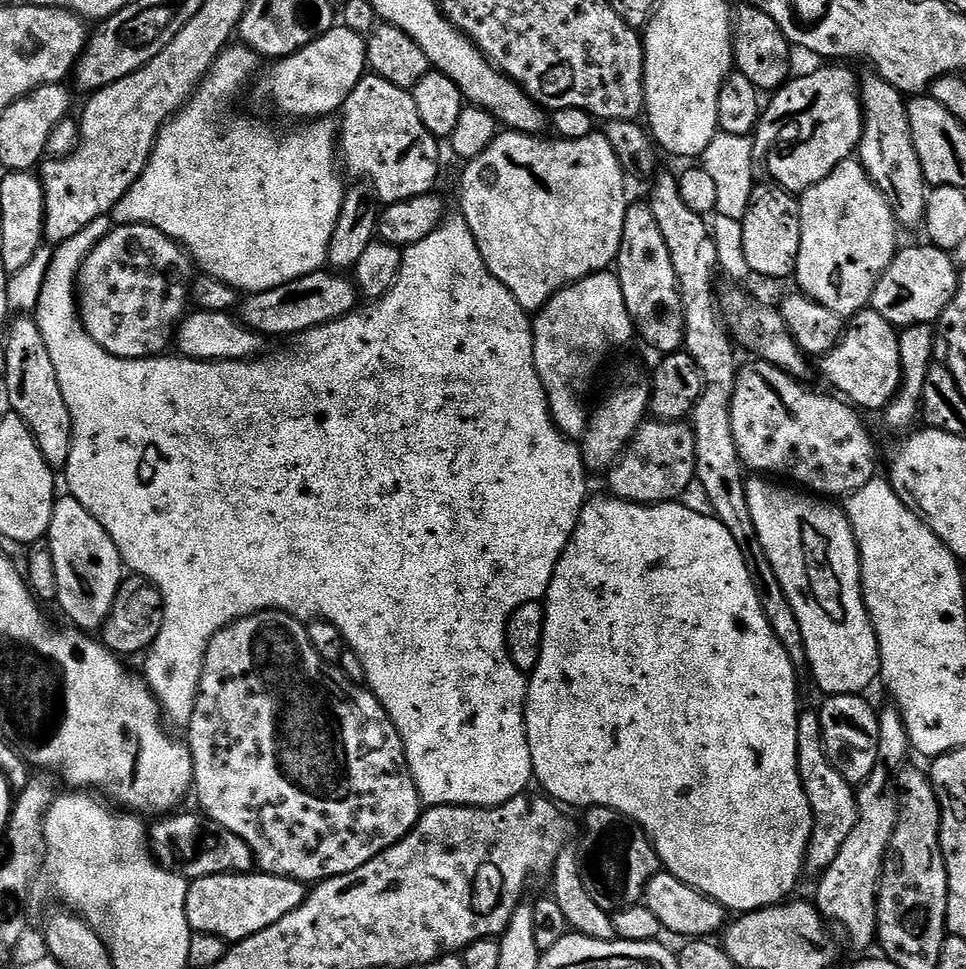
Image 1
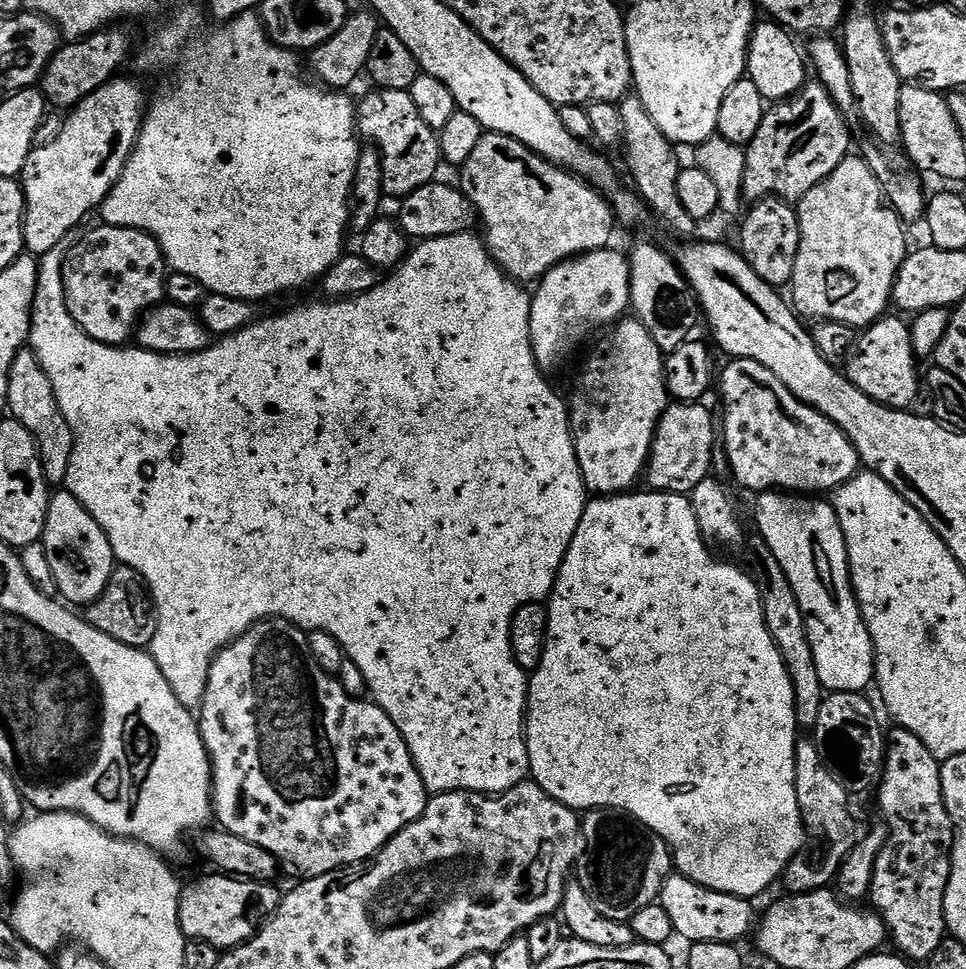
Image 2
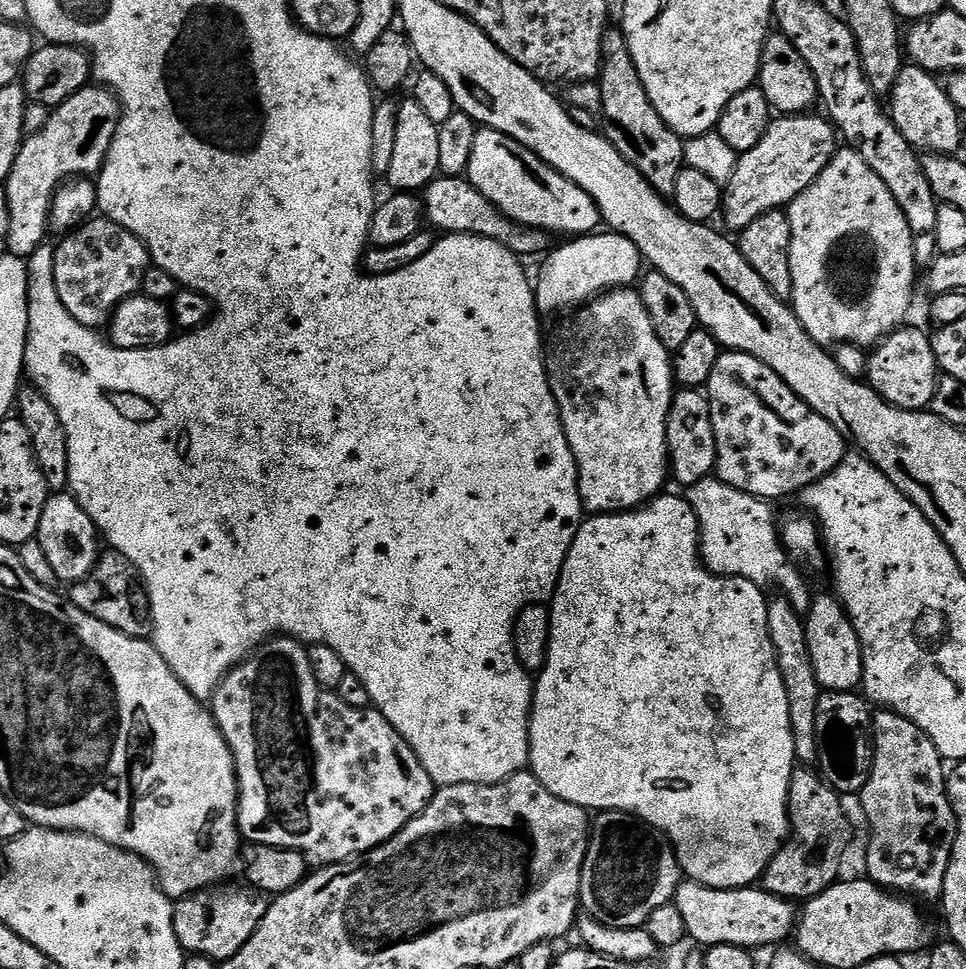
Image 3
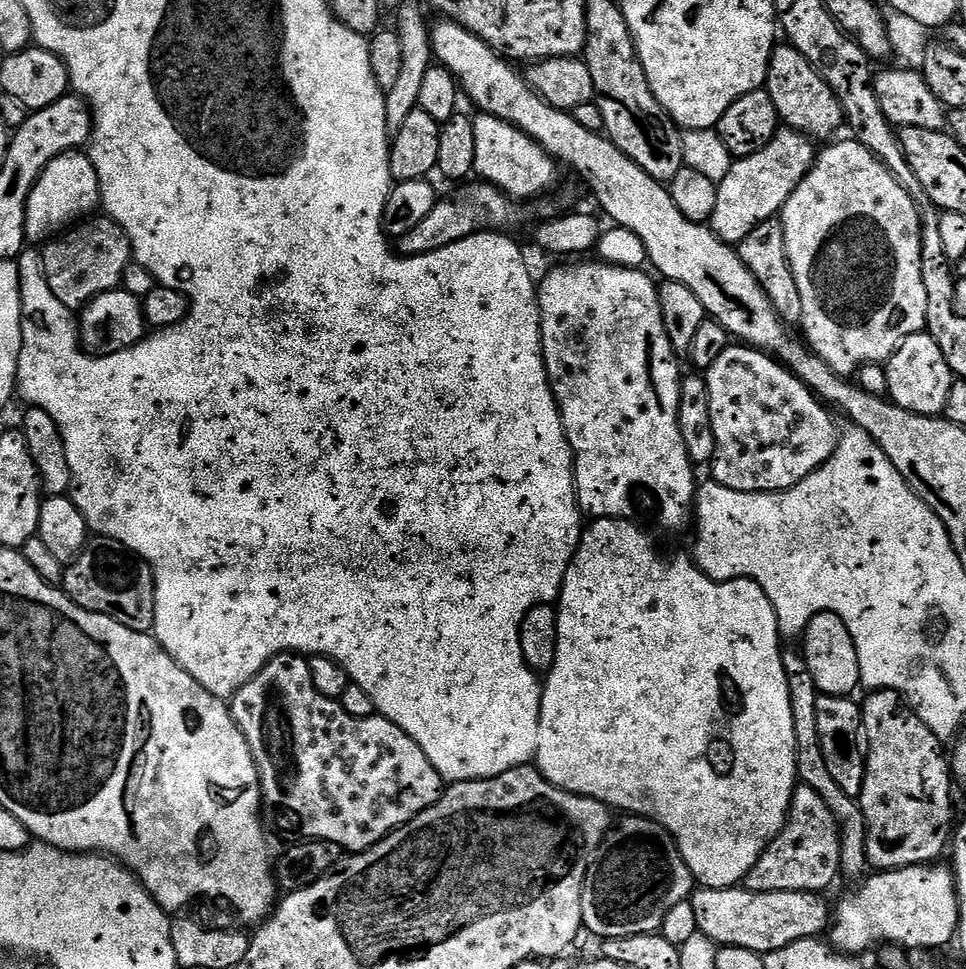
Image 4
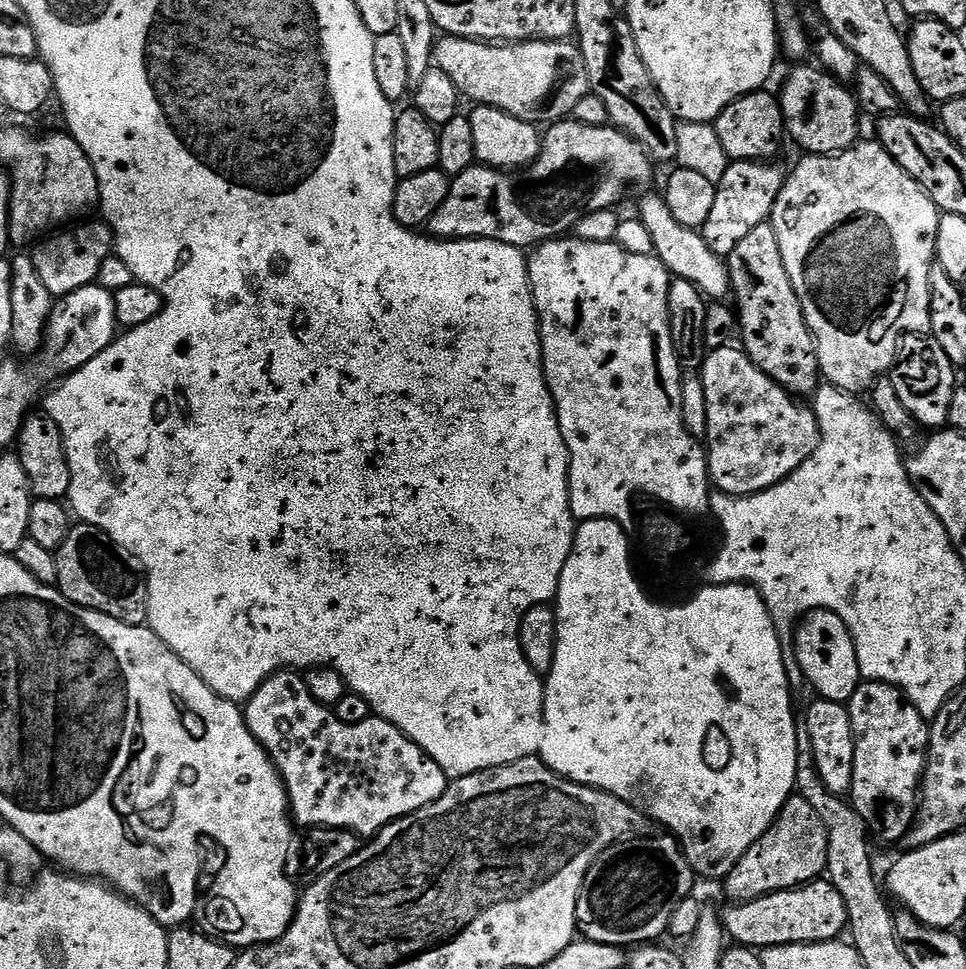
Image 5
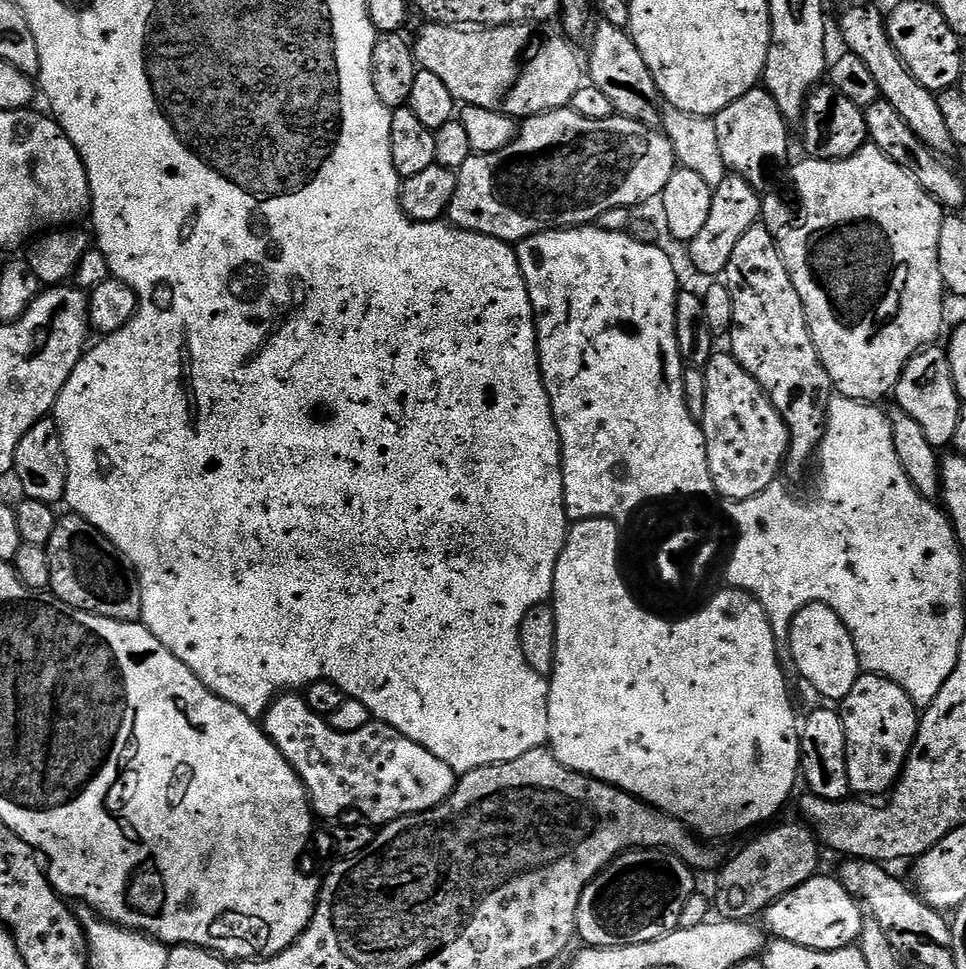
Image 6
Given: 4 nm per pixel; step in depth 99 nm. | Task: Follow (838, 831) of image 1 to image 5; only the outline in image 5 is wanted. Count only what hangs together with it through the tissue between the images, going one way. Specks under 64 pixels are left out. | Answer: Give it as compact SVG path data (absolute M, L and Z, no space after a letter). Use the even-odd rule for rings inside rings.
M794 794L781 810L779 818L742 854L738 866L730 870L730 874L723 881L722 887L728 891L729 901L745 904L775 892L787 892L790 888L803 888L813 880L821 879L825 875L828 863L826 850L828 849L828 835L822 818L818 818L818 810L806 802L798 794Z

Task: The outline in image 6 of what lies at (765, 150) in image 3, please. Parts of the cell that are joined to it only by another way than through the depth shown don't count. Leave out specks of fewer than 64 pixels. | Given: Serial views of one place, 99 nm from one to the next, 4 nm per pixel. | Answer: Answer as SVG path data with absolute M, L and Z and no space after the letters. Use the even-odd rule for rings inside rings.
M729 174L725 176L717 188L712 189L712 201L710 202L710 214L702 226L702 231L694 239L687 241L688 260L704 276L708 278L723 277L726 266L730 262L730 253L762 216L762 196L757 188L750 186L746 178Z

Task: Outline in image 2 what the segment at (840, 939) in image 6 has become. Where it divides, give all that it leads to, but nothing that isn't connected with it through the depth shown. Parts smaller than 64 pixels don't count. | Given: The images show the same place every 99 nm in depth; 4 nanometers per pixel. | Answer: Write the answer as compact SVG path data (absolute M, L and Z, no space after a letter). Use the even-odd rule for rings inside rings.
M673 874L662 886L659 904L664 907L679 939L692 944L702 942L722 942L736 944L744 935L751 933L758 924L758 912L752 909L753 901L743 896L710 890L690 878Z

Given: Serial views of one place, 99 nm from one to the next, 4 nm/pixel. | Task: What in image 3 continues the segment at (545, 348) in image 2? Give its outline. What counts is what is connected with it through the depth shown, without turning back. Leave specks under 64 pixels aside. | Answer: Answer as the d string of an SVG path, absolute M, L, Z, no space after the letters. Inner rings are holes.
M597 230L587 236L569 239L561 248L555 248L539 261L540 273L534 276L536 310L541 317L548 318L555 312L564 314L575 310L605 292L627 288L641 279L642 257L638 246L617 232Z

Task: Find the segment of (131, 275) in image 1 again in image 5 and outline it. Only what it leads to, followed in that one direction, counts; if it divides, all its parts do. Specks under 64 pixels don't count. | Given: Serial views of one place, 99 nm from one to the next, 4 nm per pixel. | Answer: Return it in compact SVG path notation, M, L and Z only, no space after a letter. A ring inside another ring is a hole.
M89 219L87 222L76 222L47 238L41 239L31 249L32 270L35 279L52 295L52 298L69 296L74 290L82 290L82 286L96 283L98 270L102 270L102 262L113 255L114 241L112 228L103 219Z

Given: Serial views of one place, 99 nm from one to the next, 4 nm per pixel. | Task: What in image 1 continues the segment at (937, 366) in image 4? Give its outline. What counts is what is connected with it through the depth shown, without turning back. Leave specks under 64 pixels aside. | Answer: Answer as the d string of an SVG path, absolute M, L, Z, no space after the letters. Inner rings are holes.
M871 306L855 312L847 321L844 337L826 355L819 357L820 372L837 388L847 403L865 413L883 410L891 402L900 378L898 342L900 333Z

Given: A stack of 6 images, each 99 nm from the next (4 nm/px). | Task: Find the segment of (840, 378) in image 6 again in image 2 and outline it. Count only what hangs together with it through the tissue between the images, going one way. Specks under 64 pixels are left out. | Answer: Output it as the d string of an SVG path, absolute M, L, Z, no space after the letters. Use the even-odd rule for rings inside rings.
M860 154L845 156L826 179L818 182L818 186L811 188L798 201L798 211L800 245L790 285L790 300L795 311L812 322L833 320L857 330L867 328L889 311L896 275L910 251L910 245L904 241L906 228L900 215L885 200L878 178L874 178L870 166Z

